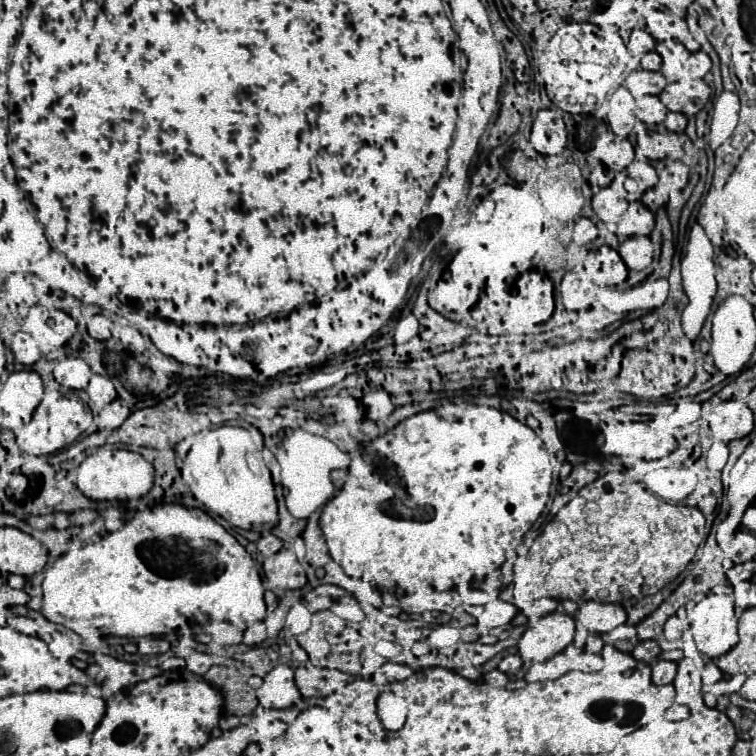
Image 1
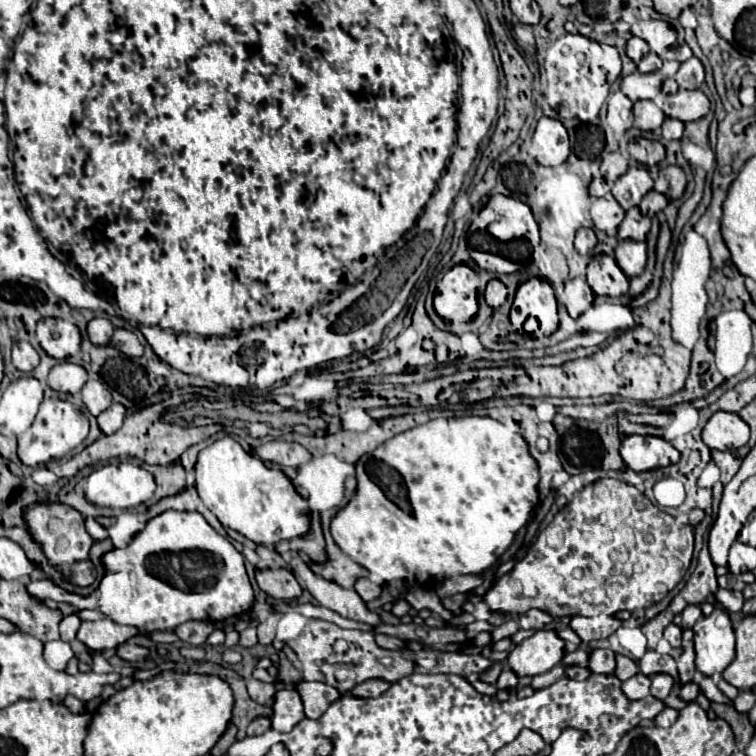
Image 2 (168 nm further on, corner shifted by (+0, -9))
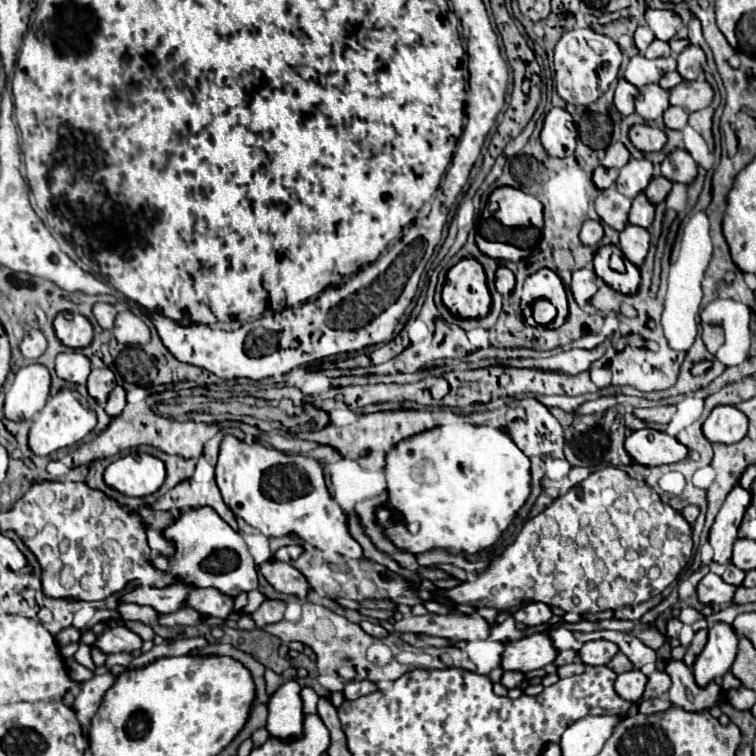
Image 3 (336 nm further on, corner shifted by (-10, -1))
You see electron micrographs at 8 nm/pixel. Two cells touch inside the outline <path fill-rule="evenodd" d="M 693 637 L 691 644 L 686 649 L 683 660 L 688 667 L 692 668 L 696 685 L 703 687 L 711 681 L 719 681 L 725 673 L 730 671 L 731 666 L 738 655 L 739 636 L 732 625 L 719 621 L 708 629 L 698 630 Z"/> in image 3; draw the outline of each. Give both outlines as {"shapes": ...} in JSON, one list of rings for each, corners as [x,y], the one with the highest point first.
{"shapes":[[[[719,621],[708,628],[708,641],[704,645],[701,654],[696,657],[695,664],[692,666],[692,673],[695,676],[696,685],[703,687],[711,681],[719,681],[725,673],[730,671],[731,666],[738,655],[739,636],[732,625]]],[[[708,629],[698,630],[694,635],[695,637],[693,637],[691,644],[686,649],[687,652],[682,660],[690,668],[695,664],[696,657],[698,657],[698,655],[701,654],[701,651],[703,651],[704,645],[707,644]]]]}

